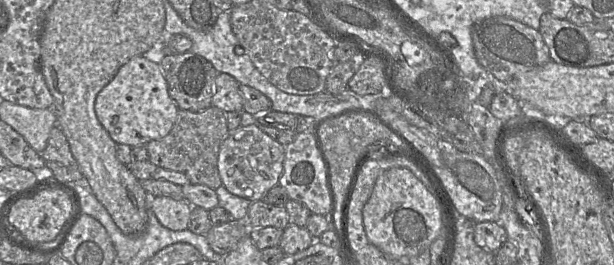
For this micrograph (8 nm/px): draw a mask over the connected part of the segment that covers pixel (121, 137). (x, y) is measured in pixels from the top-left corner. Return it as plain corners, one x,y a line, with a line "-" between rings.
148,51
142,56
131,58
120,67
115,77
96,97
94,105
96,116
116,144
126,144
130,147
146,146
152,140
164,138
176,121
179,108
169,95
167,81
159,66
160,59
153,56
153,53
154,51

